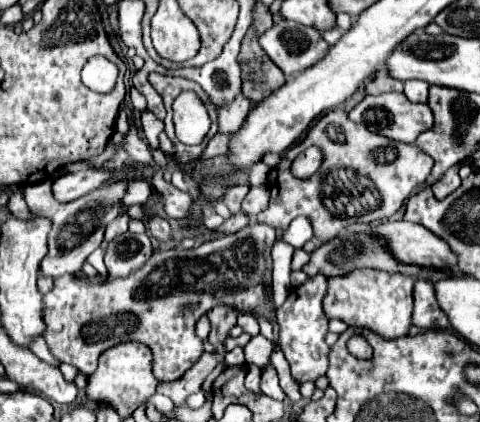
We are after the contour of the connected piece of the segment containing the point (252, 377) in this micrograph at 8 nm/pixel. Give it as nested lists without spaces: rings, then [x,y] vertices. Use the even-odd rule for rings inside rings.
[[[250,362],[244,364],[246,366],[246,388],[248,390],[254,390],[254,392],[260,392],[260,374],[262,370]]]

